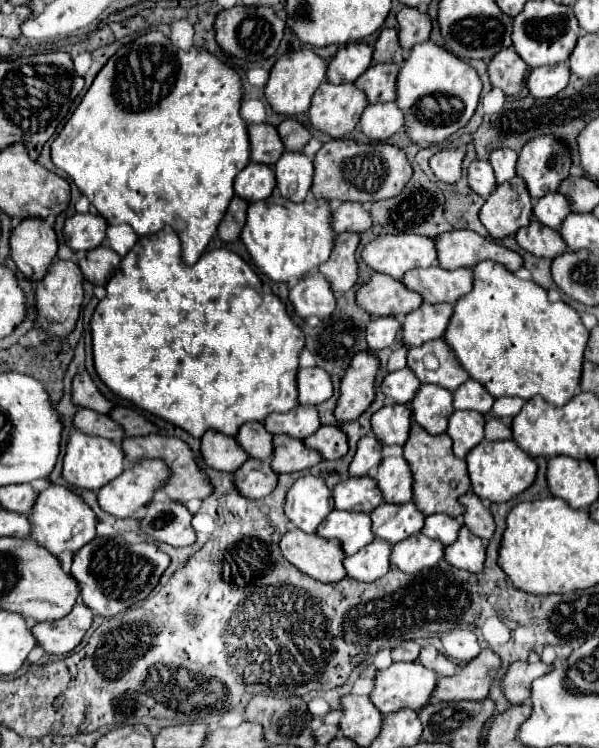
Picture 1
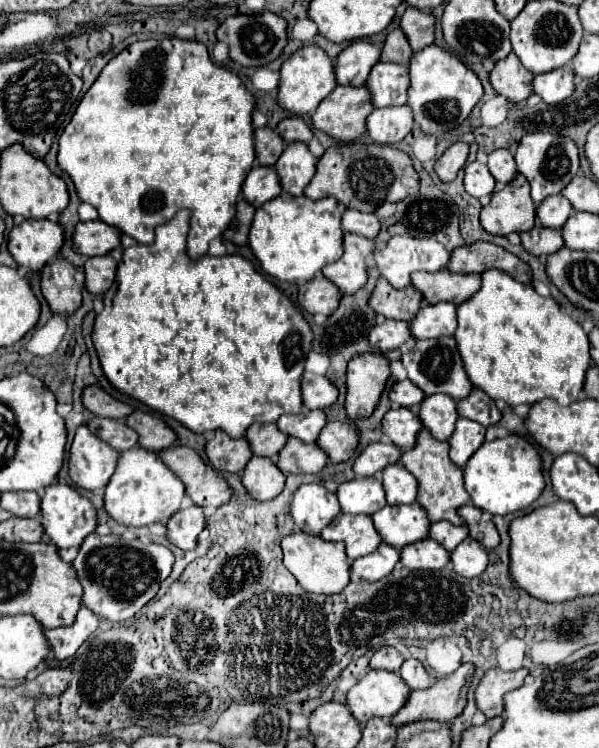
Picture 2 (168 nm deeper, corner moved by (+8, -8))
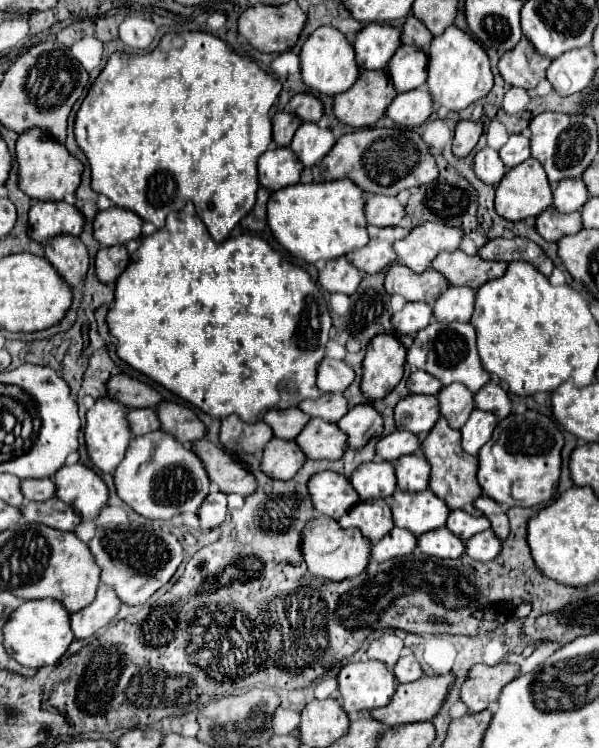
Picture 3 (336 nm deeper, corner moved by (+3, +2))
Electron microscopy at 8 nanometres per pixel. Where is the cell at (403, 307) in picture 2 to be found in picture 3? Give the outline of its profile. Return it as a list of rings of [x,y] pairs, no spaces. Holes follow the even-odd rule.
[[[394,263],[386,275],[386,291],[390,295],[402,295],[406,301],[422,301],[434,305],[434,301],[450,287],[446,277],[434,269],[414,273],[406,265]]]

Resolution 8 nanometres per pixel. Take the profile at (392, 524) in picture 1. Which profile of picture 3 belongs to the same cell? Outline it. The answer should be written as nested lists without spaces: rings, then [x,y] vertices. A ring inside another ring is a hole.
[[[398,489],[392,495],[392,515],[398,527],[406,527],[420,537],[426,531],[444,527],[450,509],[430,489],[418,493],[406,493]]]

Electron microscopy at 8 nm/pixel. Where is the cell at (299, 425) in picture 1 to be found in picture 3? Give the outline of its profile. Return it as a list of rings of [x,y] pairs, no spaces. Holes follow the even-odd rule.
[[[324,393],[322,397],[314,401],[302,401],[298,405],[304,413],[310,413],[310,417],[320,417],[332,423],[338,423],[350,409],[346,397],[342,393]]]

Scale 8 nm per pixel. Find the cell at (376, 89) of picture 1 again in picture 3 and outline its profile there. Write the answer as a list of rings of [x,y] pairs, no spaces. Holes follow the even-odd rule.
[[[402,45],[390,59],[388,71],[396,91],[418,89],[428,77],[428,55],[418,45]]]

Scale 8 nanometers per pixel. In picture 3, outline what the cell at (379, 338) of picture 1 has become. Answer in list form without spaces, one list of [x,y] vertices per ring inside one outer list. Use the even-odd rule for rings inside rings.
[[[406,303],[400,313],[392,315],[392,325],[396,331],[406,335],[416,335],[420,329],[430,325],[432,321],[432,307],[428,303]]]

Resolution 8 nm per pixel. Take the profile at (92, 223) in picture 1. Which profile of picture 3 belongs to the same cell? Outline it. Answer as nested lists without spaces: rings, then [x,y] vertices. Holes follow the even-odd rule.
[[[110,207],[106,211],[98,211],[94,219],[94,237],[104,245],[124,245],[142,235],[142,219],[124,207]]]

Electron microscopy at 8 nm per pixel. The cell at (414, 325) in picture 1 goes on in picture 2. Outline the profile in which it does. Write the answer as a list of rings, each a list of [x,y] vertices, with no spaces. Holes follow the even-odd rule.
[[[453,303],[423,305],[409,325],[413,339],[437,339],[453,335],[455,327],[457,327],[457,317]]]

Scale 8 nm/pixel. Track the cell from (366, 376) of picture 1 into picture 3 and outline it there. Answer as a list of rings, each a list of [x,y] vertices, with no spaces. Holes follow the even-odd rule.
[[[390,333],[374,337],[362,363],[364,395],[368,399],[382,399],[386,393],[390,393],[404,377],[404,363],[406,363],[406,349],[398,337]]]

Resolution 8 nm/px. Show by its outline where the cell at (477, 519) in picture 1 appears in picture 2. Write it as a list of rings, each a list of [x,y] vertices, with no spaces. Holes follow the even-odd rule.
[[[467,503],[463,507],[457,509],[459,517],[465,519],[467,527],[469,527],[469,537],[479,541],[487,551],[491,551],[493,547],[497,547],[499,543],[499,533],[493,525],[493,521],[483,521],[483,513],[481,509],[477,509],[473,503]]]

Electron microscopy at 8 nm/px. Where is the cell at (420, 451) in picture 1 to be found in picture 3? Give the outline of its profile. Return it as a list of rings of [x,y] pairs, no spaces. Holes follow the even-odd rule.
[[[444,417],[436,421],[428,437],[422,441],[422,451],[426,453],[428,463],[432,465],[432,477],[430,477],[430,489],[450,505],[450,509],[462,509],[468,511],[470,515],[482,515],[476,507],[474,501],[482,495],[482,489],[478,485],[476,473],[478,473],[478,459],[468,455],[462,449],[460,443],[460,431],[452,429]]]

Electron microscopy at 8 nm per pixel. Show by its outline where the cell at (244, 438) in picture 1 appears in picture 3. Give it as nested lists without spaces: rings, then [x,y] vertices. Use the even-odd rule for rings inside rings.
[[[290,407],[290,409],[270,409],[264,421],[272,425],[272,431],[278,439],[296,439],[298,433],[310,421],[310,417],[298,407]]]

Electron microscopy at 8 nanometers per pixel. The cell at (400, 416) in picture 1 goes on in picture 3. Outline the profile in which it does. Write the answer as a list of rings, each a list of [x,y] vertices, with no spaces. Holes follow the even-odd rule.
[[[408,395],[394,409],[396,427],[418,433],[428,433],[440,417],[438,399],[434,395]]]

